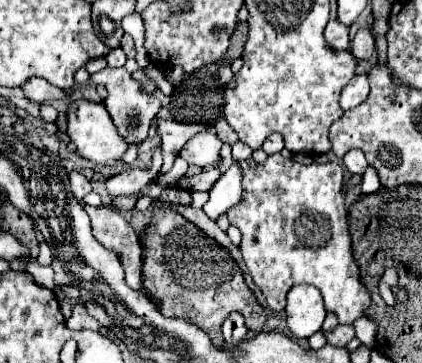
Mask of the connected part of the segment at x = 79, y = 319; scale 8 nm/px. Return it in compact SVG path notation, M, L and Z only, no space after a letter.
M77 303L77 305L73 307L71 319L67 319L67 327L69 327L69 329L75 329L75 331L79 331L79 329L91 329L91 331L101 331L103 335L109 333L109 329L105 329L103 325L99 325L99 321L95 321L95 319L87 313L87 309L83 307L83 303Z

